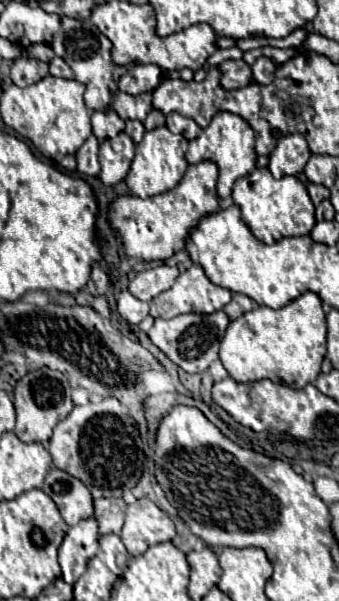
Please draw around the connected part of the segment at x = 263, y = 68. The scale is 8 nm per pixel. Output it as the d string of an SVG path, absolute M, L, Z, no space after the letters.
M260 56L254 64L252 64L252 72L254 72L254 82L258 84L270 84L274 80L274 72L276 72L276 64L266 58Z

